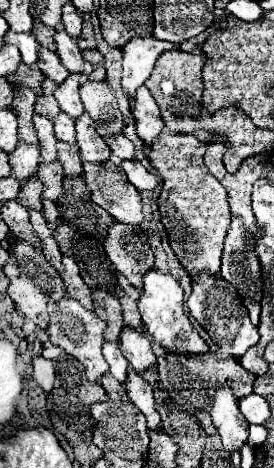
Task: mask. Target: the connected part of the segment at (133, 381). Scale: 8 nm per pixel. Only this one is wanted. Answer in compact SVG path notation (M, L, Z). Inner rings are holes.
M130 370L128 376L126 376L124 386L126 386L128 398L136 404L138 410L144 412L146 422L148 422L148 428L150 430L158 430L158 426L160 426L160 414L156 412L156 400L152 396L150 384L138 372Z

